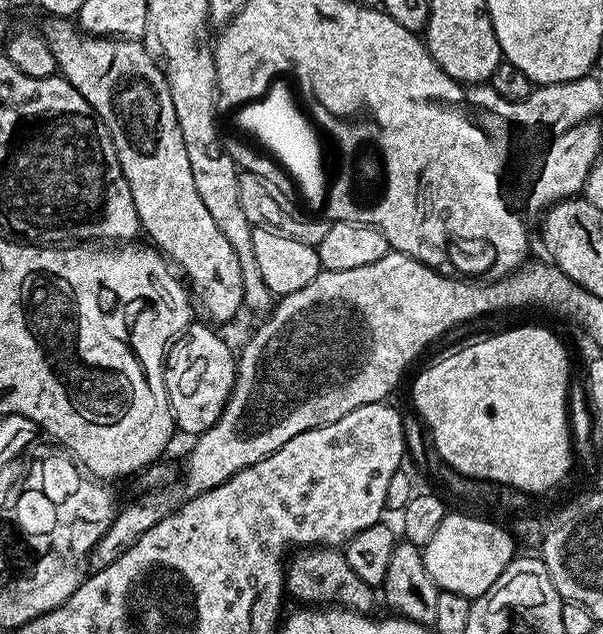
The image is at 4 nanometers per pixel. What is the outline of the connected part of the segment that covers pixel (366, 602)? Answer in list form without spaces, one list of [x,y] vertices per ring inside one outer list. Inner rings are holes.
[[[300,547],[287,558],[284,582],[289,594],[292,593],[312,607],[343,607],[365,615],[373,612],[376,597],[373,586],[362,583],[354,572],[354,567],[336,547]]]

